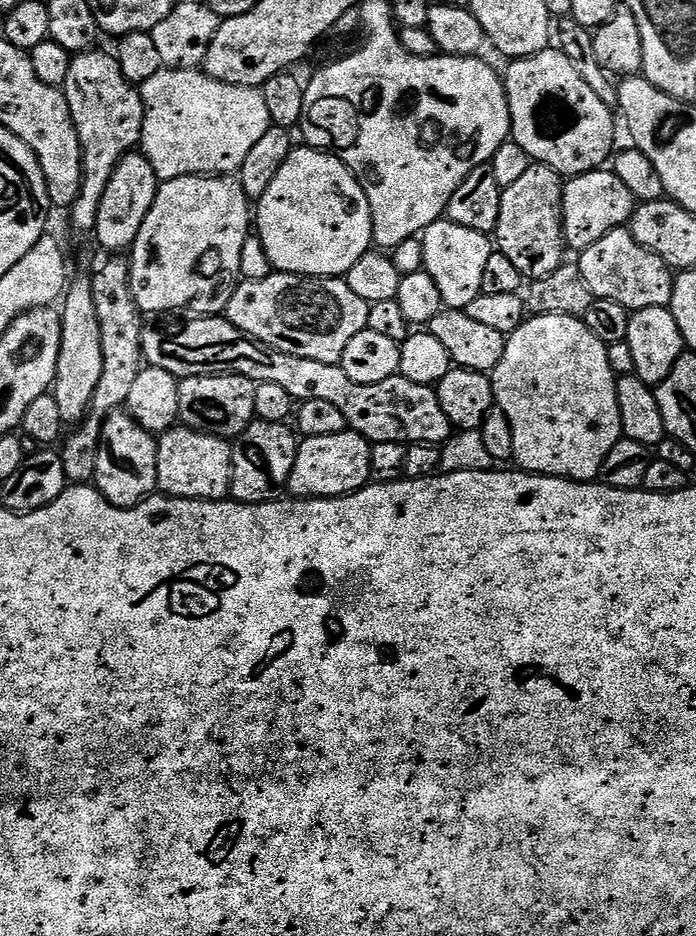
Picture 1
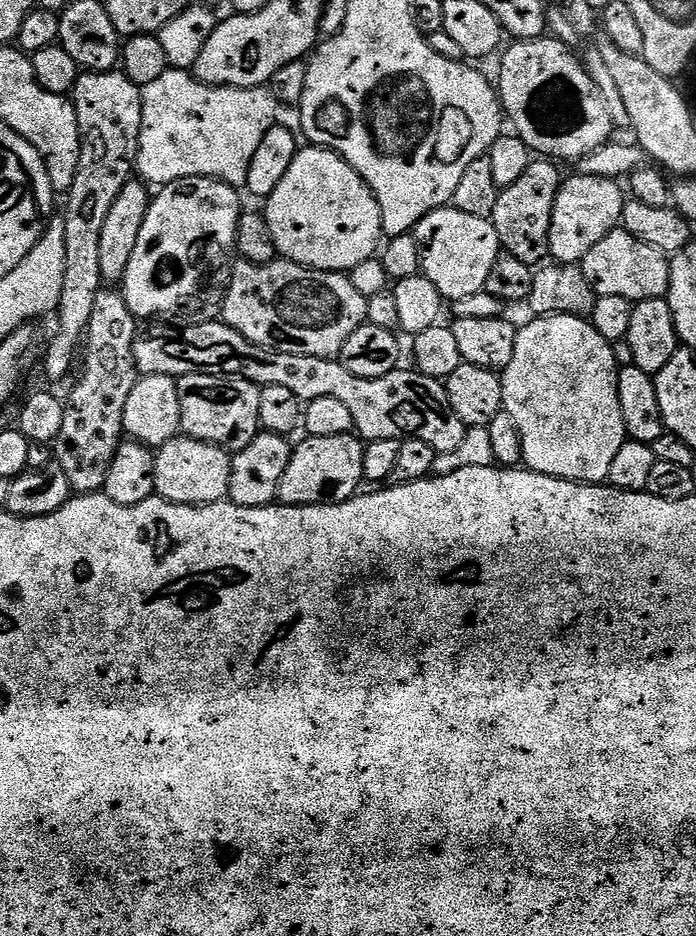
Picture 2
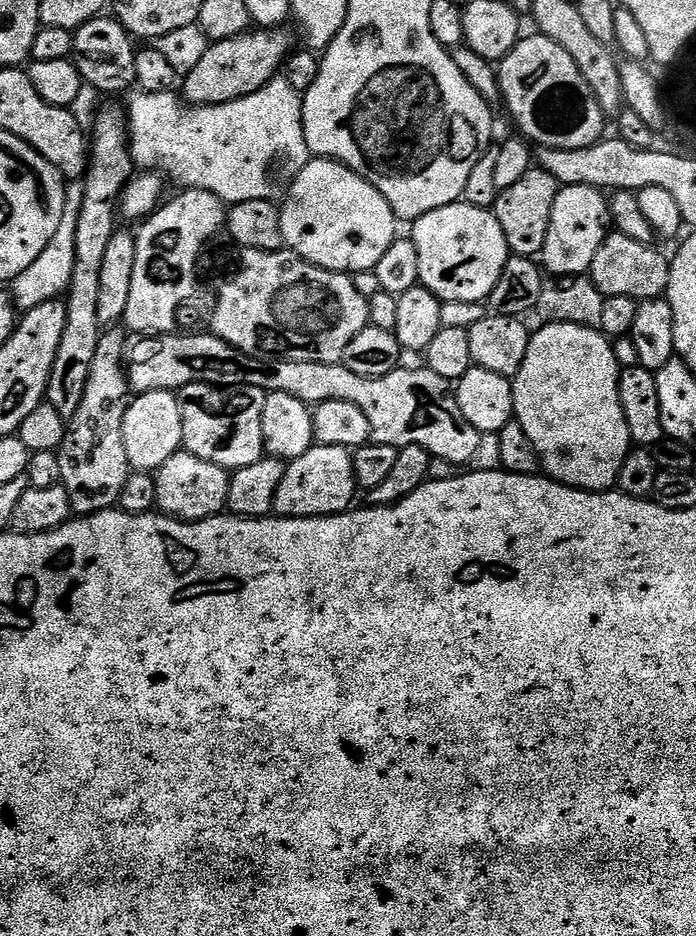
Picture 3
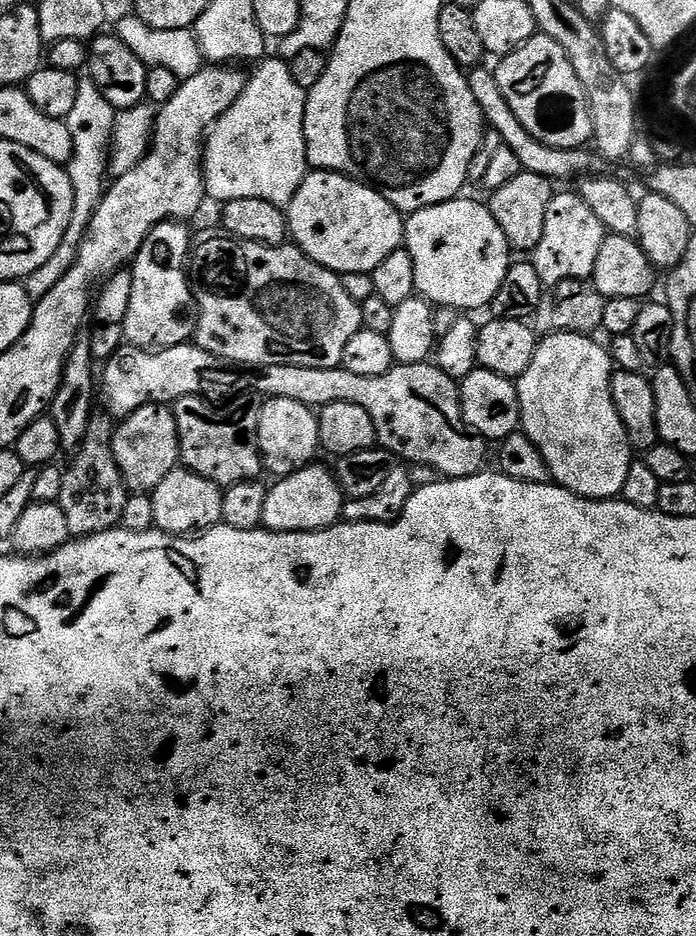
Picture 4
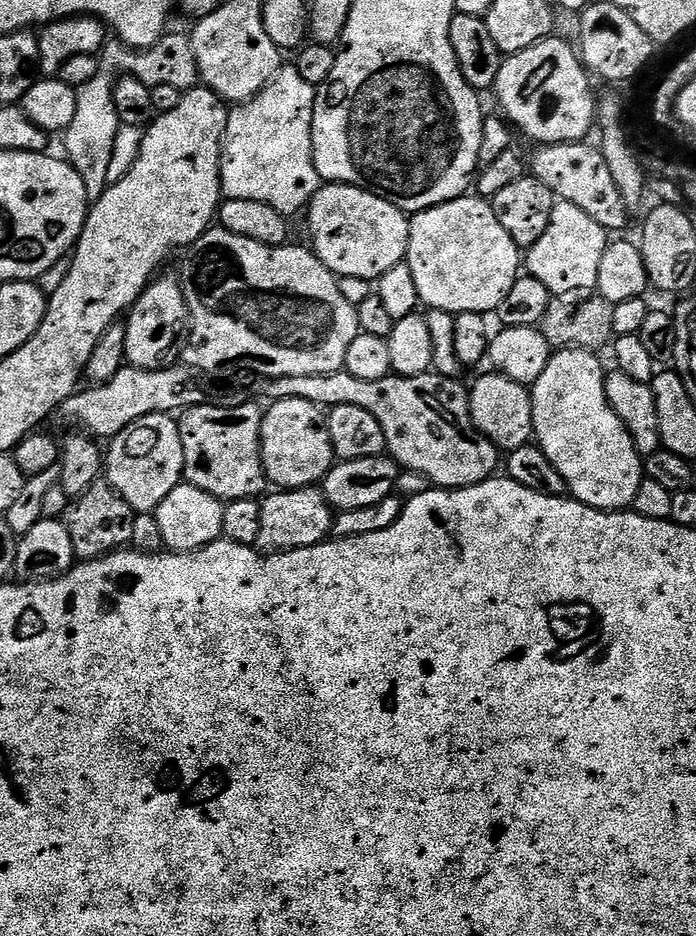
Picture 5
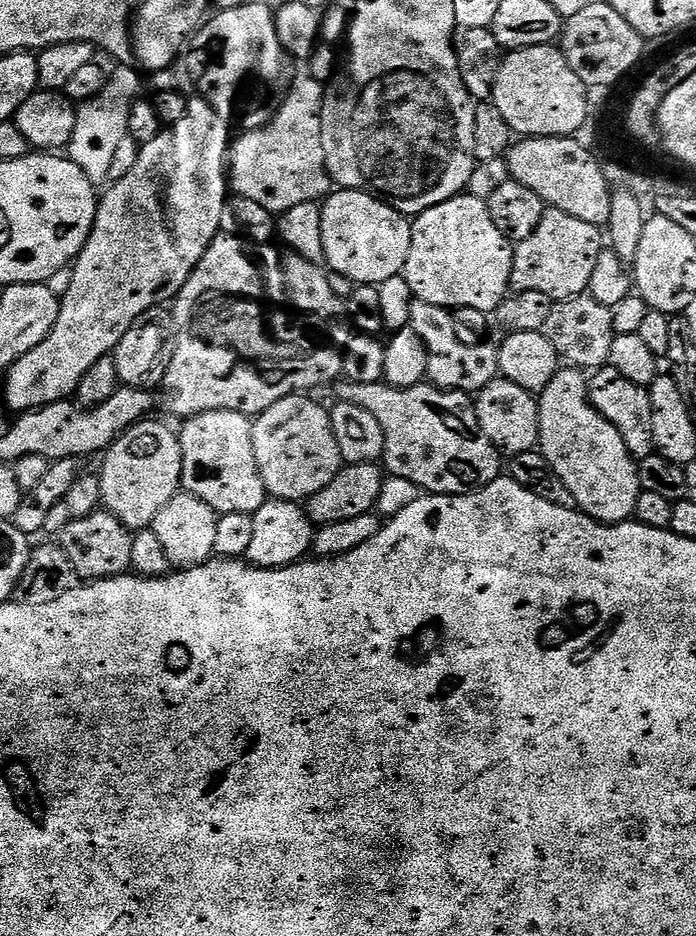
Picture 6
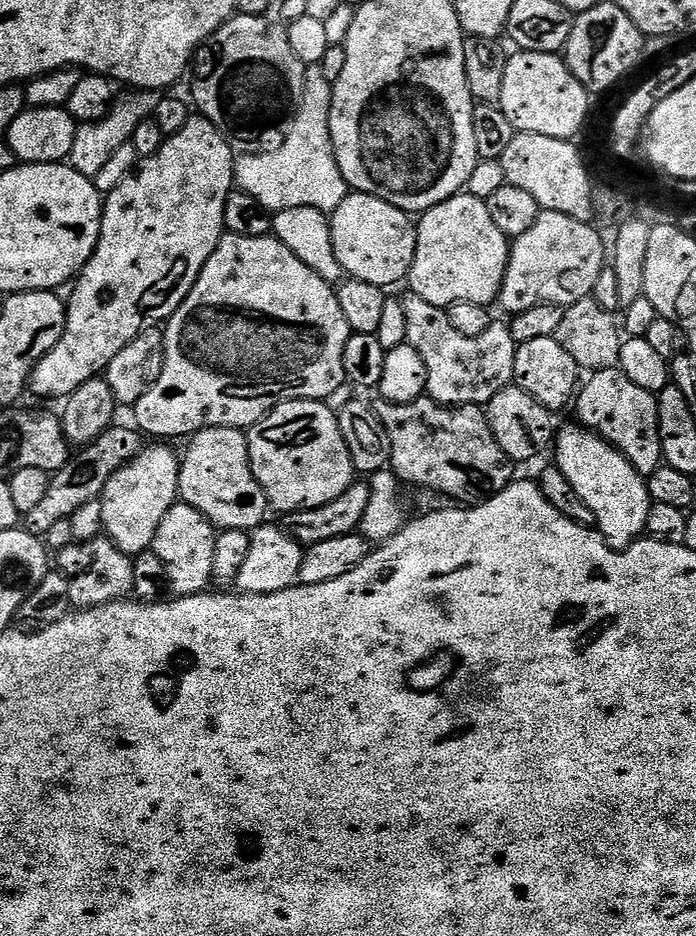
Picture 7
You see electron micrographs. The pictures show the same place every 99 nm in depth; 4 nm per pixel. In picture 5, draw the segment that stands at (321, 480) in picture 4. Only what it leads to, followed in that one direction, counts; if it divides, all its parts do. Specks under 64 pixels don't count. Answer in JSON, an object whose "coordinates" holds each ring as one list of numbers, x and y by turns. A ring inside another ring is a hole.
{"coordinates":[[319,487,289,488,273,493,273,496,265,495,260,506,262,526,258,530,256,544,261,549,268,552,289,552,292,548,323,544,329,539,334,509]]}

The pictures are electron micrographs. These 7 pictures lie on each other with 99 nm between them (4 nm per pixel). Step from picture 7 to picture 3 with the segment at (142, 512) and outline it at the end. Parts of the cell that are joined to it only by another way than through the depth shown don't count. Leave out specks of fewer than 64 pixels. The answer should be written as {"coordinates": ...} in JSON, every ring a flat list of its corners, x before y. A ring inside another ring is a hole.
{"coordinates":[[144,392,129,403,122,422,122,442,126,446,129,469,140,474,155,473,174,455,181,451,182,414,180,401,172,392]]}

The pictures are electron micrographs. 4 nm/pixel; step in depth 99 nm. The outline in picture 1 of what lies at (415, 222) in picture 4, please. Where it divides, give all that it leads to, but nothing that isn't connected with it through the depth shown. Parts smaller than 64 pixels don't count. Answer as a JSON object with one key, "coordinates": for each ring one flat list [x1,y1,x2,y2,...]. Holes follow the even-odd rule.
{"coordinates":[[441,218,422,233,424,245,423,271,438,286,444,299,444,308,448,310,466,310,474,298,482,294,482,273,486,271,486,262,490,262,494,248,489,237,478,230,466,230,453,220]]}

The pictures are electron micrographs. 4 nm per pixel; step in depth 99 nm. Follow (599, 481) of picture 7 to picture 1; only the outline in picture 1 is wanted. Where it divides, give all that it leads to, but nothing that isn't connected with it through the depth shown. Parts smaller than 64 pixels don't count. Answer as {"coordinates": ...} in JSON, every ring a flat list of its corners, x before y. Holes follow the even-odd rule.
{"coordinates":[[532,316,507,337,502,362,490,374,495,407,510,418,514,430,515,461,523,471,538,476,562,476,577,482,592,482,604,471,606,458,623,437,618,410,618,379,610,366,608,345,598,342,575,316]]}

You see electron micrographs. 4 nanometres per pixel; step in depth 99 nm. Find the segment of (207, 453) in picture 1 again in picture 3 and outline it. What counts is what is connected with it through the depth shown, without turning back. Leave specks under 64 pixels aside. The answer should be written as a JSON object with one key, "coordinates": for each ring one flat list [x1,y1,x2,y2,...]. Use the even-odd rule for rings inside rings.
{"coordinates":[[178,451,167,460,154,476,156,482,156,508,165,516,181,522,199,522,219,516,228,502,230,476,217,464,211,464,186,451]]}

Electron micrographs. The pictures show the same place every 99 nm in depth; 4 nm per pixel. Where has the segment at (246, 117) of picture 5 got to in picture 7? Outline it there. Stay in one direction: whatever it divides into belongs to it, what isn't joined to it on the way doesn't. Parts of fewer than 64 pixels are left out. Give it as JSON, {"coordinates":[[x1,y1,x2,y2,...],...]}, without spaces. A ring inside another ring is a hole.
{"coordinates":[[324,102,319,108,316,104,301,103,295,116,292,117,284,133,284,142,276,148,257,151,255,154,244,154,235,161,234,180,239,191,258,198,258,202,269,214,284,210,293,210,296,206,313,207,331,214,336,207,350,194,348,183,342,178,342,170,338,170,338,162,334,154,334,146,330,138,330,103]]}

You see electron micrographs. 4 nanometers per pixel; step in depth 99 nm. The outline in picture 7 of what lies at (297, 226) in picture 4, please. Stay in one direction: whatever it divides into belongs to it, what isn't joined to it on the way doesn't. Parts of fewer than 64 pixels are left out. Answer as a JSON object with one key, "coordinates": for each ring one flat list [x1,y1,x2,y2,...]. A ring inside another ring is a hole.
{"coordinates":[[352,192,331,213,330,238,333,239,334,254,342,270,353,279,370,282,374,286,388,290,391,284,407,281,416,253,416,224,409,213,398,206,365,192]]}

